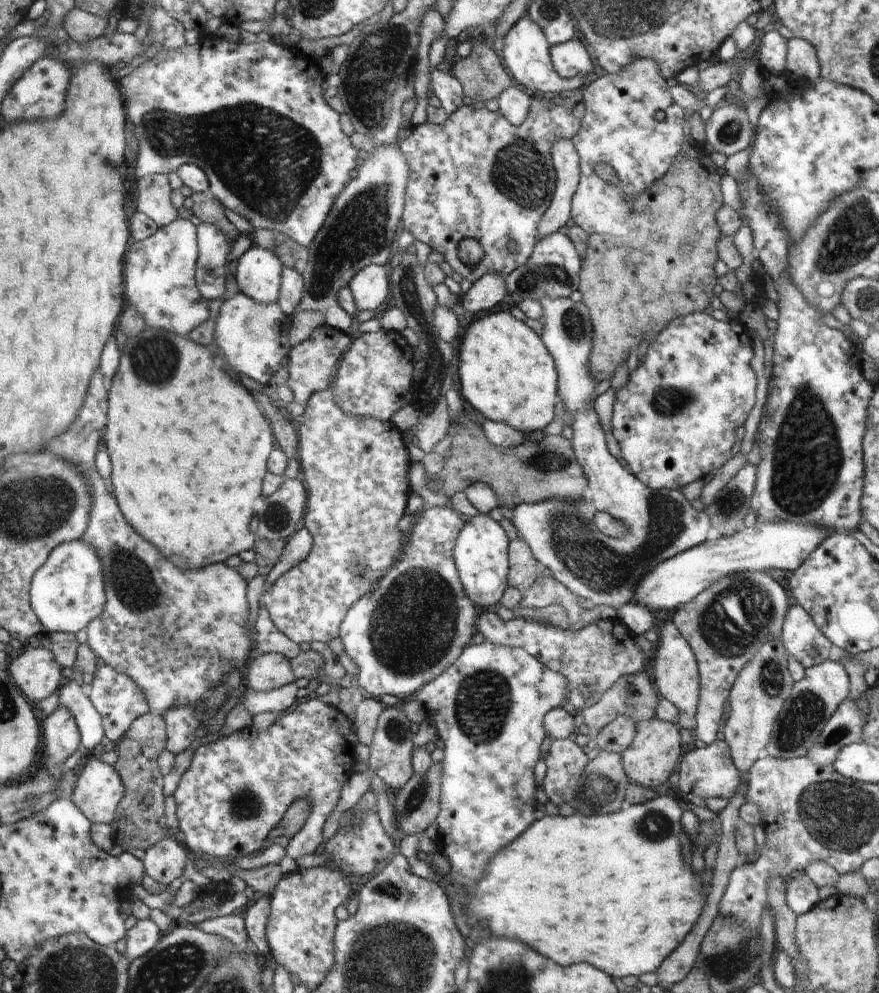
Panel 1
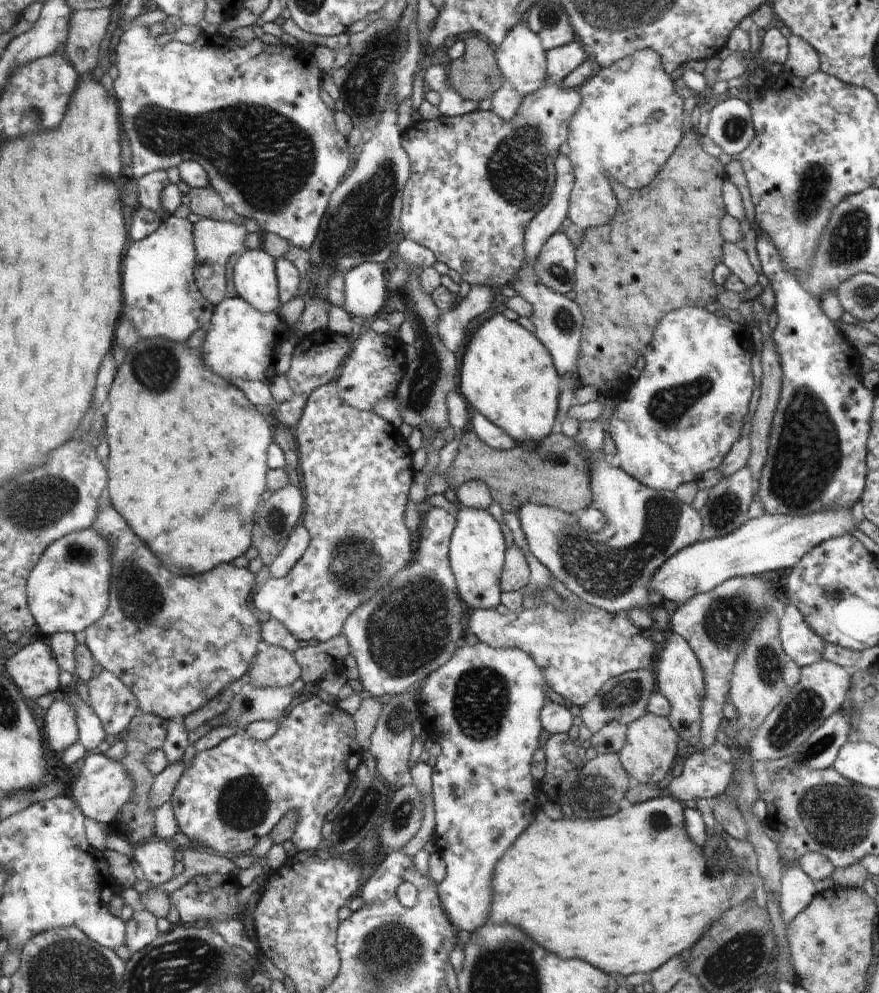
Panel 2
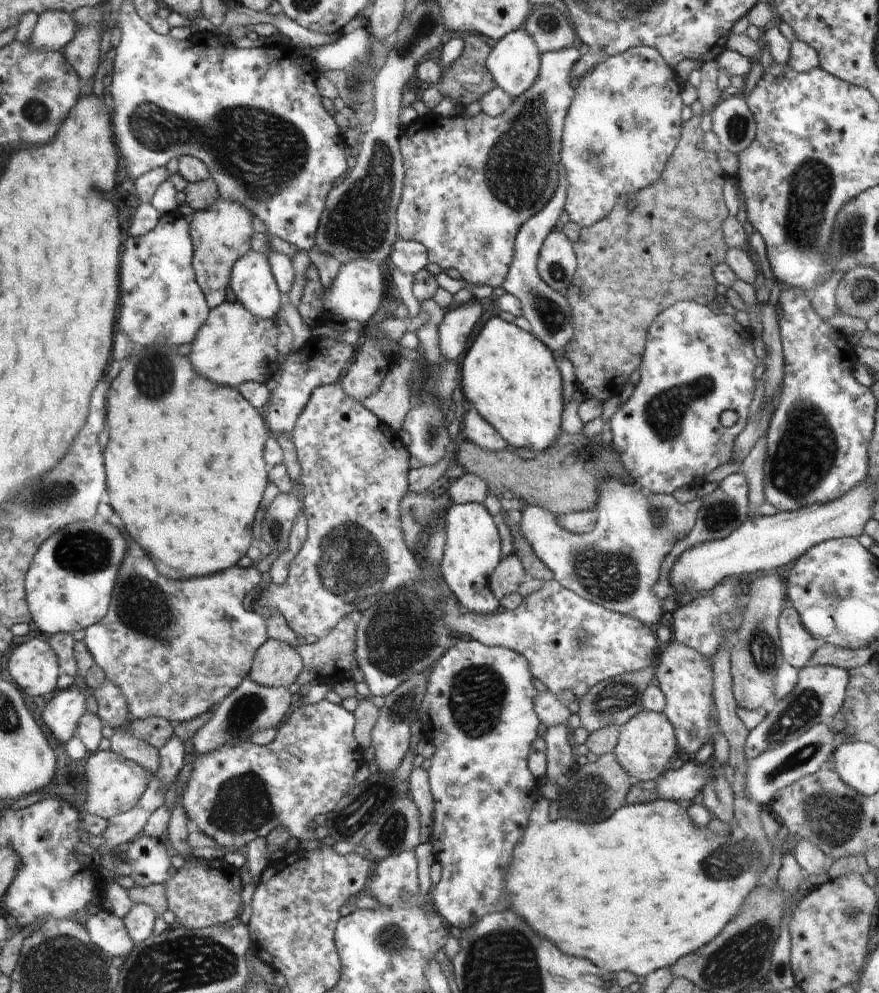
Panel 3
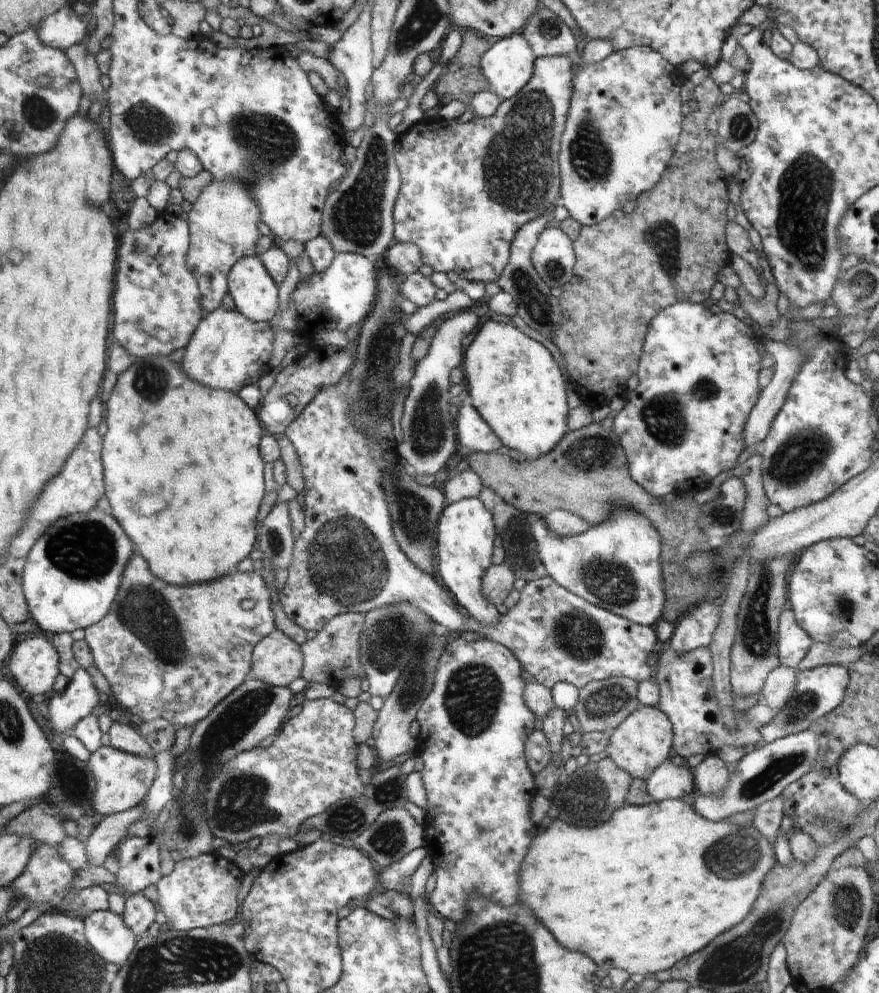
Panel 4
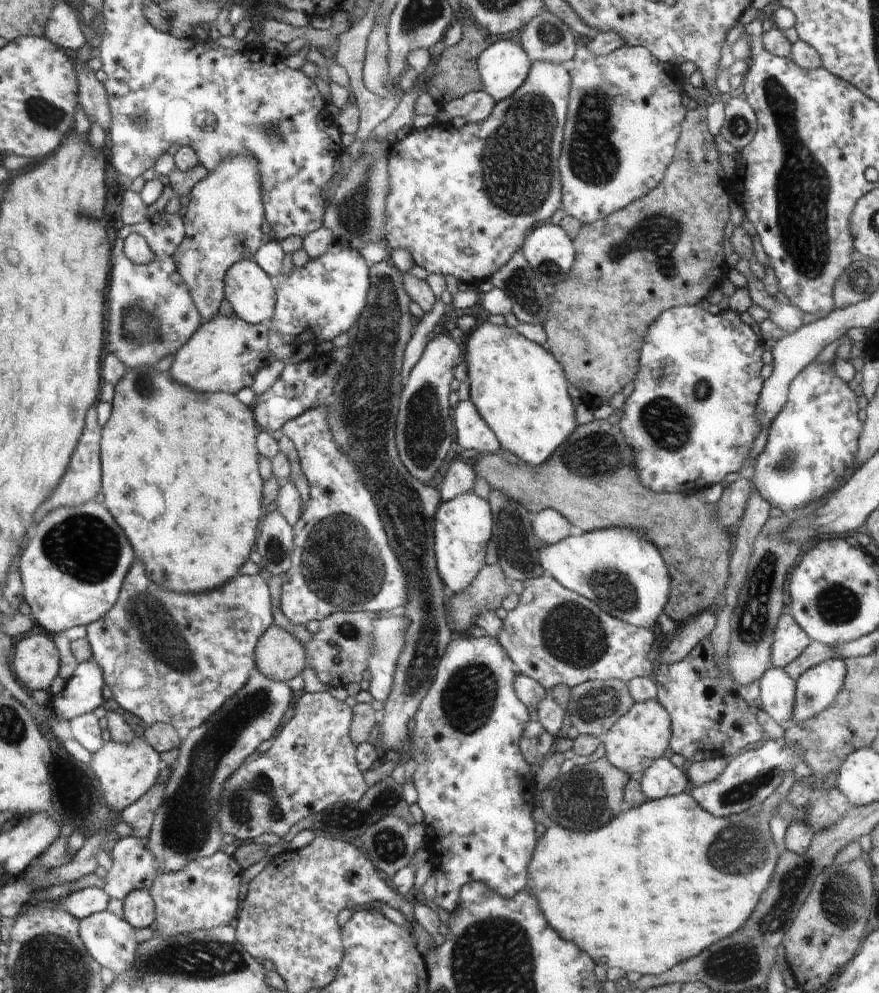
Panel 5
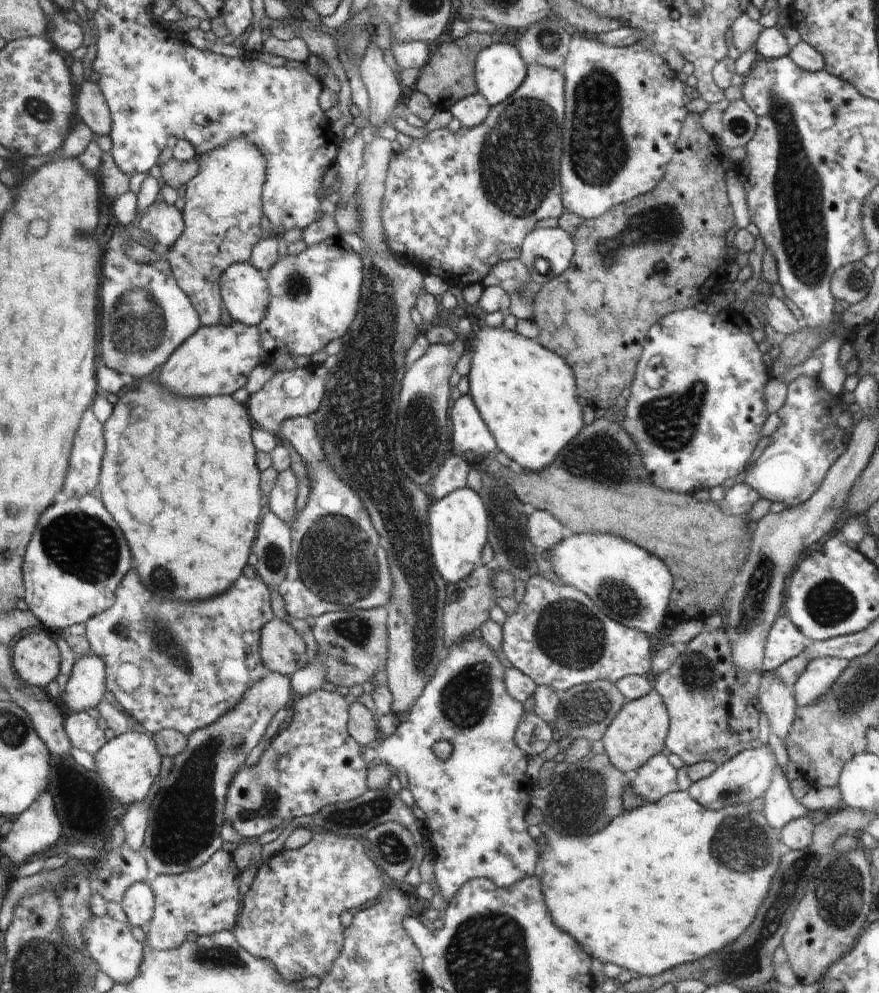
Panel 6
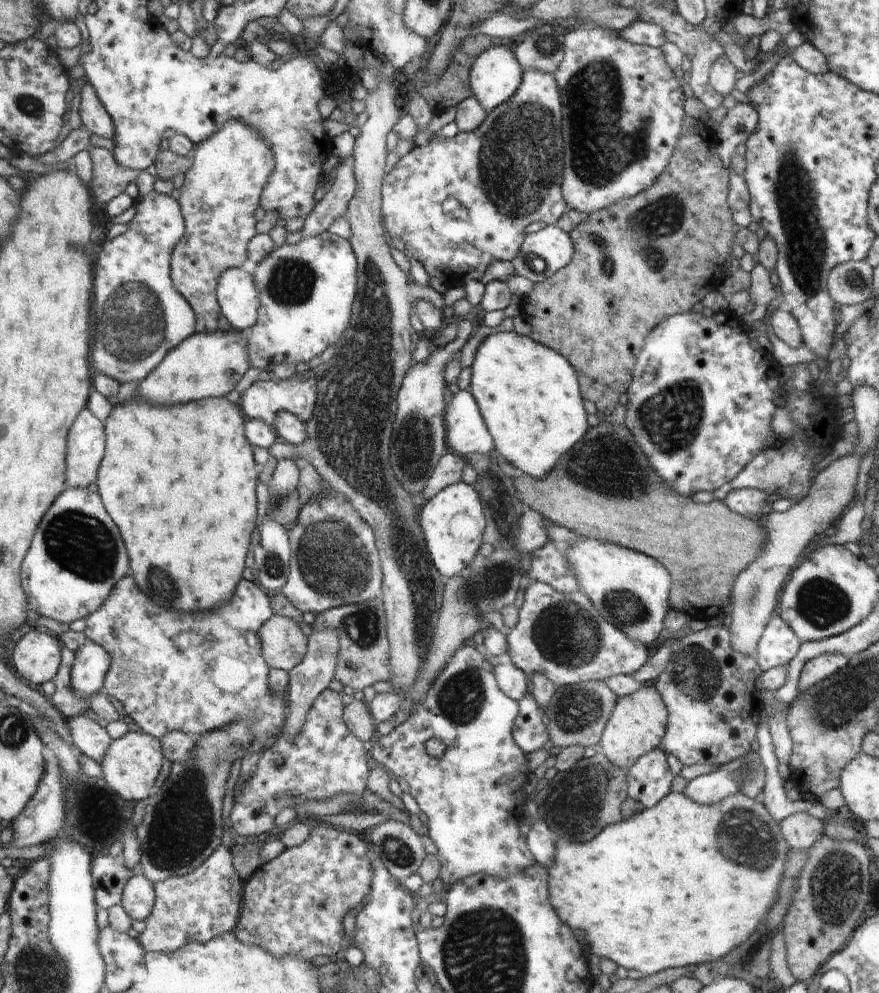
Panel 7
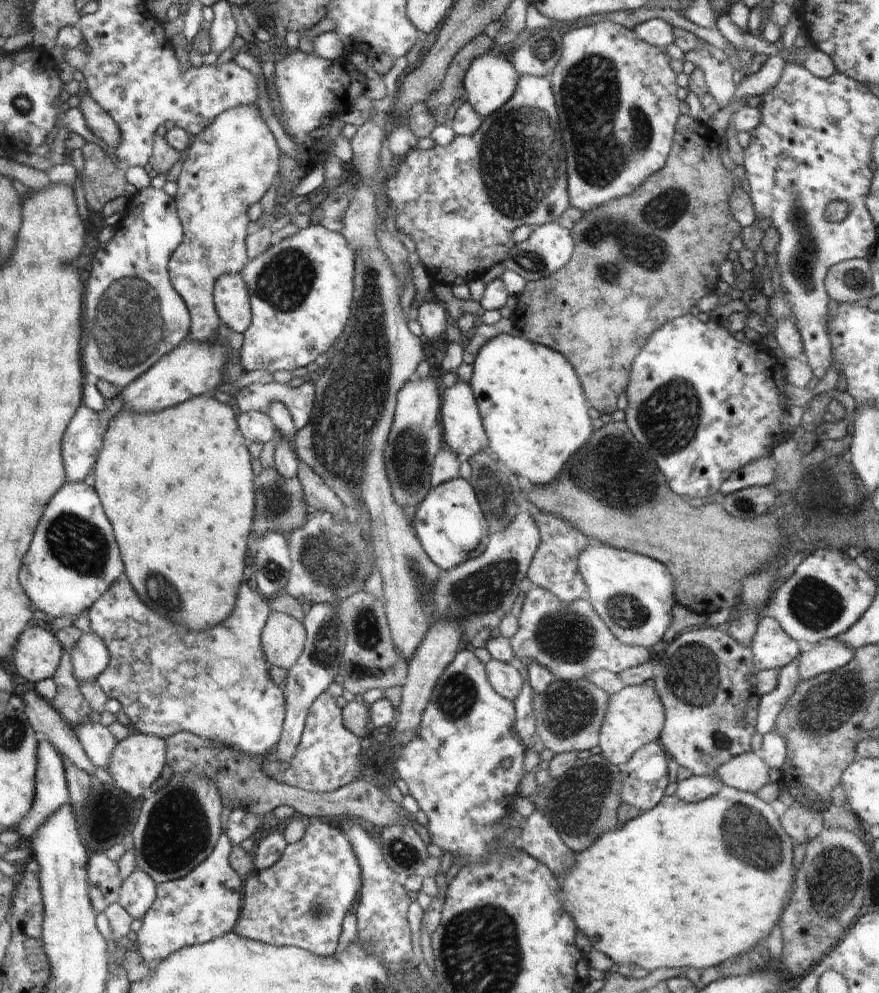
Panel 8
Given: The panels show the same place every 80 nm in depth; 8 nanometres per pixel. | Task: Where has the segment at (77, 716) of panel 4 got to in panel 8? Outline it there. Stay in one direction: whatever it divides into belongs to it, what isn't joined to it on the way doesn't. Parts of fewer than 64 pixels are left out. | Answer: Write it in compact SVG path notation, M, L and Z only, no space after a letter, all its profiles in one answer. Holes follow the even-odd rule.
M91 630L70 650L75 664L75 675L82 683L99 682L99 676L107 672L112 662L111 650L103 638Z

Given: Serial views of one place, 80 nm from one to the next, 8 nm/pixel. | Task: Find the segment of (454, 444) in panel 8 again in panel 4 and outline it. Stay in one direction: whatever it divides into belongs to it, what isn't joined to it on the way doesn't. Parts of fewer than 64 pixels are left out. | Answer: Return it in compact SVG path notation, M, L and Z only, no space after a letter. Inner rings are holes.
M469 401L461 404L456 418L456 430L459 431L460 446L469 452L497 453L505 450L502 440Z

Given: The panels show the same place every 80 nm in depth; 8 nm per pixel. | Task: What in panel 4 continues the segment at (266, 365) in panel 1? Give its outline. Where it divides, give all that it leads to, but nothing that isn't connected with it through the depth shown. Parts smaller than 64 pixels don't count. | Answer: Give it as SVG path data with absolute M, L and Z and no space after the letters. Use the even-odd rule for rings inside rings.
M221 307L204 315L185 347L180 370L186 370L192 374L190 378L204 386L239 393L244 386L257 384L264 374L264 366L272 356L272 338L268 322L252 322L236 309Z

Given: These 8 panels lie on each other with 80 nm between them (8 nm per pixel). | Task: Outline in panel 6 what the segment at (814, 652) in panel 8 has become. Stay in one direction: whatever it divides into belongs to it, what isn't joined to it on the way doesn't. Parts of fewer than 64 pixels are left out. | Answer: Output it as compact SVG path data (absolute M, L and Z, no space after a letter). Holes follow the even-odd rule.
M835 657L812 659L792 687L795 702L800 706L814 704L822 694L826 694L832 688L832 684L844 673L849 664L848 660Z

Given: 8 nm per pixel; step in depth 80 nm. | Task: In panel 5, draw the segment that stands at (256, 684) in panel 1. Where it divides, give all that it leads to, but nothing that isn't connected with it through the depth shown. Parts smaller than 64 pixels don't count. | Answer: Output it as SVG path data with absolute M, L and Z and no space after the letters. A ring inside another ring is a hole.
M277 625L259 639L255 658L259 671L280 682L287 682L302 674L308 662L304 644Z

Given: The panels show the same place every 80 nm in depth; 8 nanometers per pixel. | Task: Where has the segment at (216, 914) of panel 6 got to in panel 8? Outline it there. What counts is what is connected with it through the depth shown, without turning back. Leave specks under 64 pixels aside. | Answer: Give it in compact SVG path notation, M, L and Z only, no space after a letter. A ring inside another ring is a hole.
M221 836L214 852L198 868L182 877L157 885L158 900L143 918L142 929L136 940L139 968L147 972L152 962L172 956L177 950L194 944L204 944L213 938L232 933L238 916L242 916L242 880L231 865L231 839Z

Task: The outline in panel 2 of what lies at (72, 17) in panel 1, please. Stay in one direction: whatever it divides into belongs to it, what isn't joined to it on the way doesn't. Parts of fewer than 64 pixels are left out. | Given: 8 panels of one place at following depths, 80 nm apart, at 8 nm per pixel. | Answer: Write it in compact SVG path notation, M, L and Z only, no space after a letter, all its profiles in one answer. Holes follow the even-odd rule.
M110 8L73 12L66 57L81 76L91 75L100 62L104 52L100 46L112 22L112 12Z

